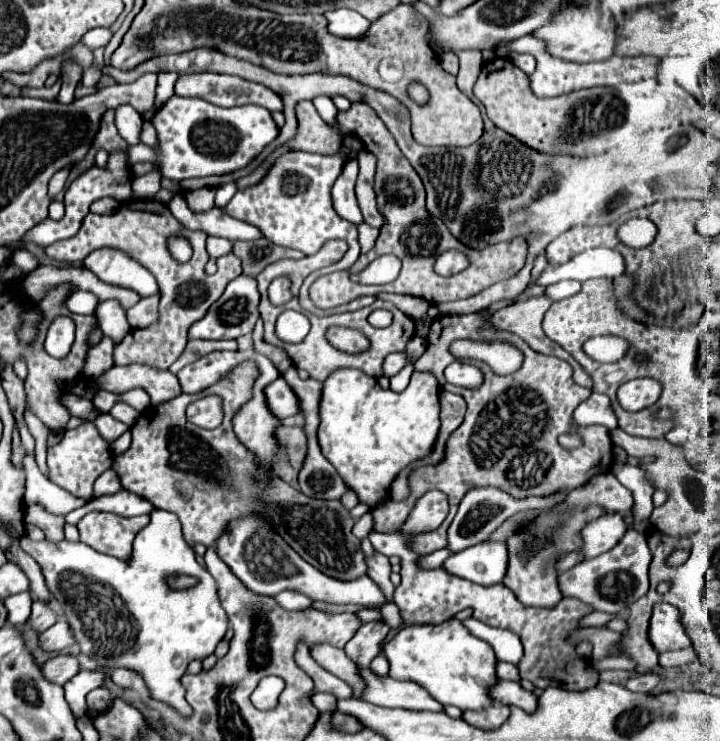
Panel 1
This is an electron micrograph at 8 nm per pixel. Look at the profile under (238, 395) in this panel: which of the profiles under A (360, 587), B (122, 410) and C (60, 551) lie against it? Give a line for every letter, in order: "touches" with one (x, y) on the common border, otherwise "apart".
A: touches (289, 546)
B: touches (135, 421)
C: touches (179, 522)

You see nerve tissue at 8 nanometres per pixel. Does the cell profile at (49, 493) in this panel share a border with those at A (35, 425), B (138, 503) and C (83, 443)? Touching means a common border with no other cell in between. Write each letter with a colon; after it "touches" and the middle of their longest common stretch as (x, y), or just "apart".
A: touches (39, 467)
B: touches (76, 508)
C: touches (65, 489)

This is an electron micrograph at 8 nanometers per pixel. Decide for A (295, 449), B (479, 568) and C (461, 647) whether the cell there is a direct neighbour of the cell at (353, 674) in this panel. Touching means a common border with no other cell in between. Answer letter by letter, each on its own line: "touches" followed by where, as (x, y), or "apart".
A: apart
B: apart
C: apart

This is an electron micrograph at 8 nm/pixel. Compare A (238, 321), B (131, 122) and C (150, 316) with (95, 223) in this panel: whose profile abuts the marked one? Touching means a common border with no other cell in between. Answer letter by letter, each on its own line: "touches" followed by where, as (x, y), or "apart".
A: touches (210, 306)
B: apart
C: touches (158, 315)

